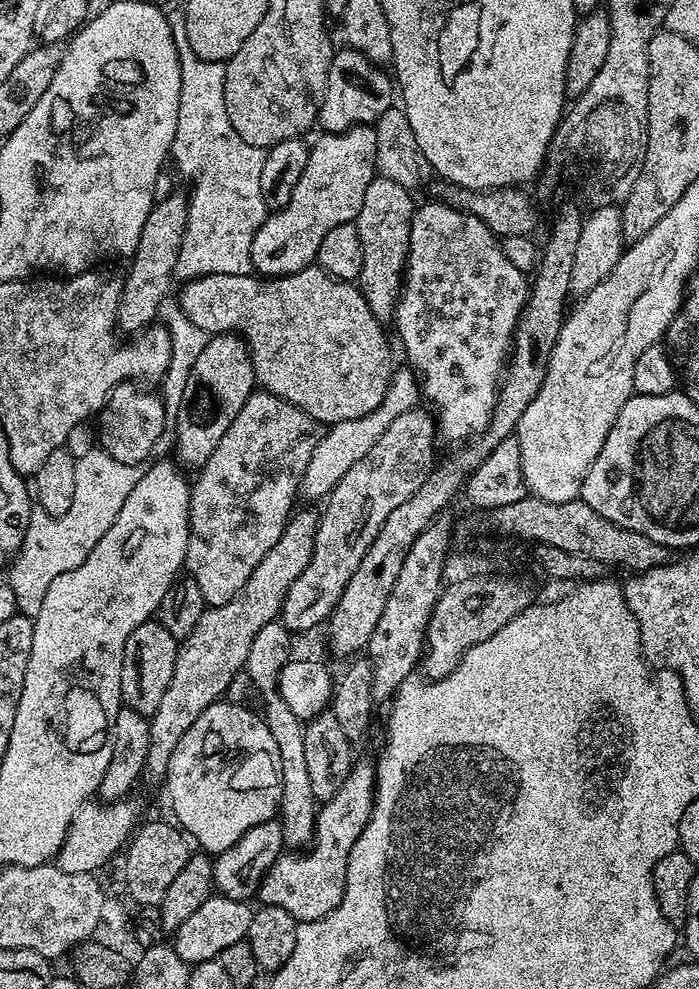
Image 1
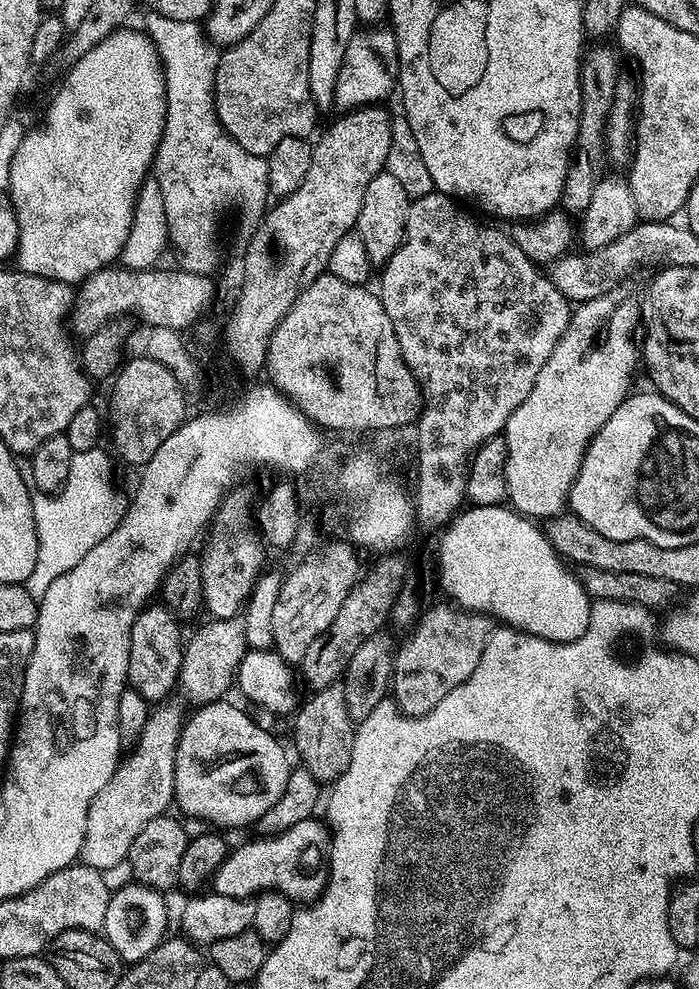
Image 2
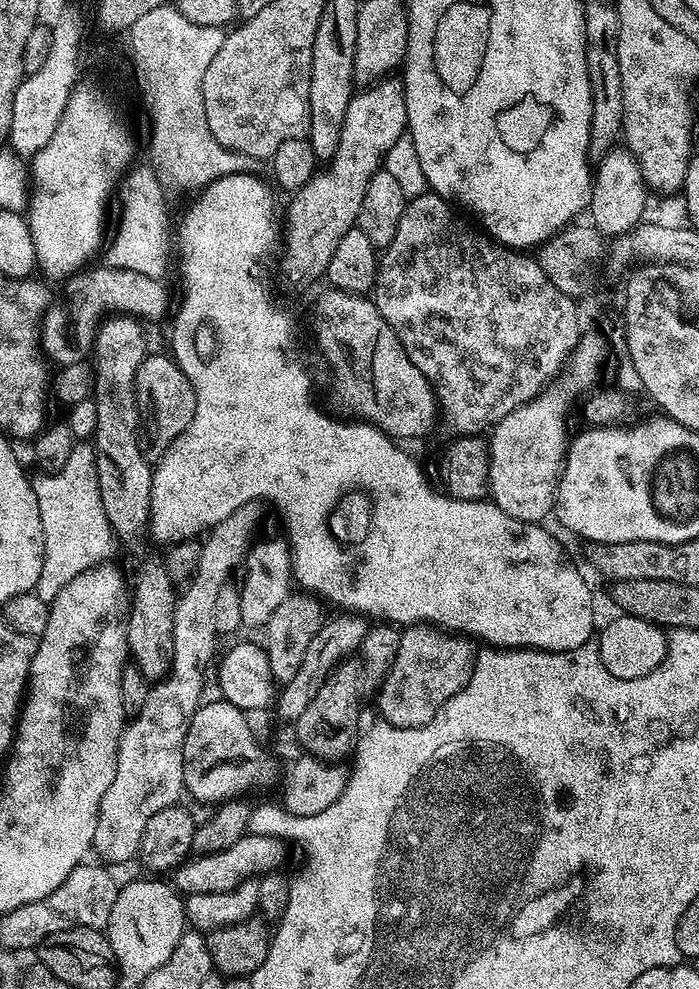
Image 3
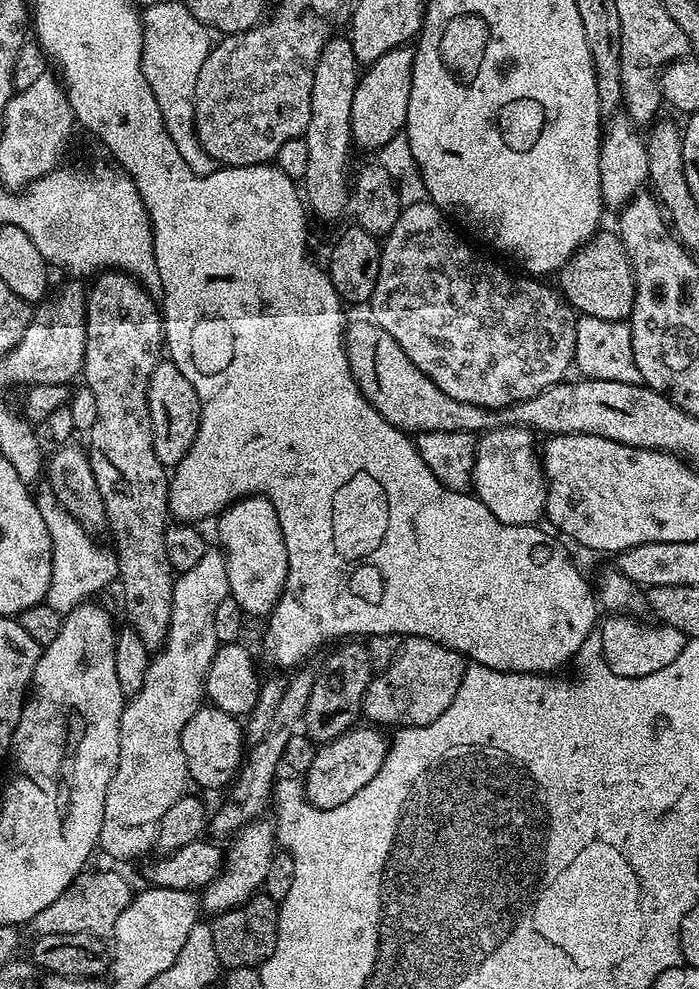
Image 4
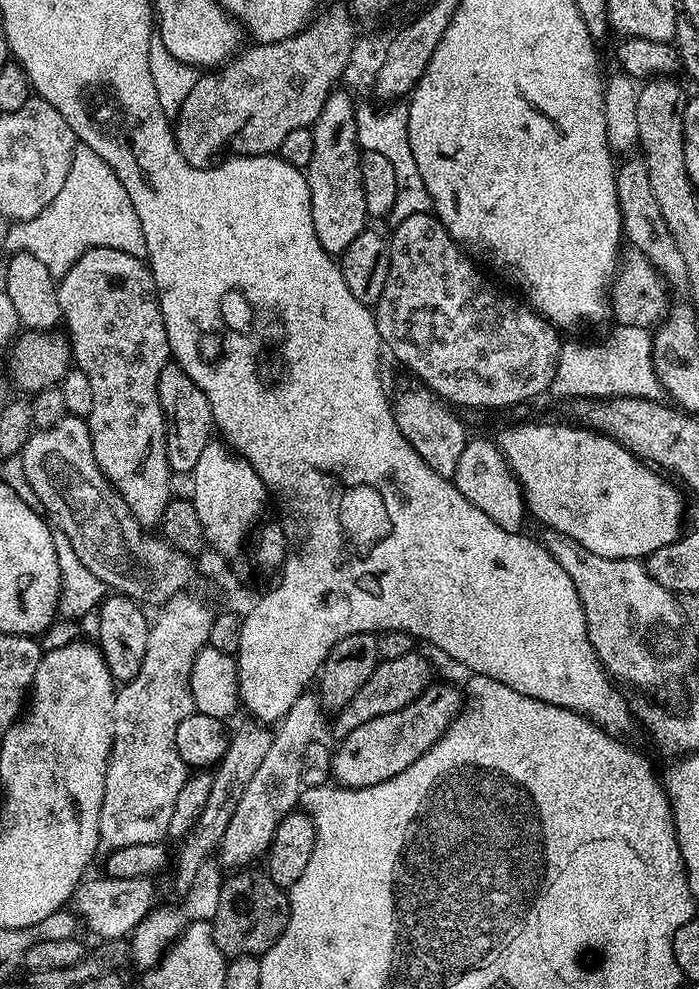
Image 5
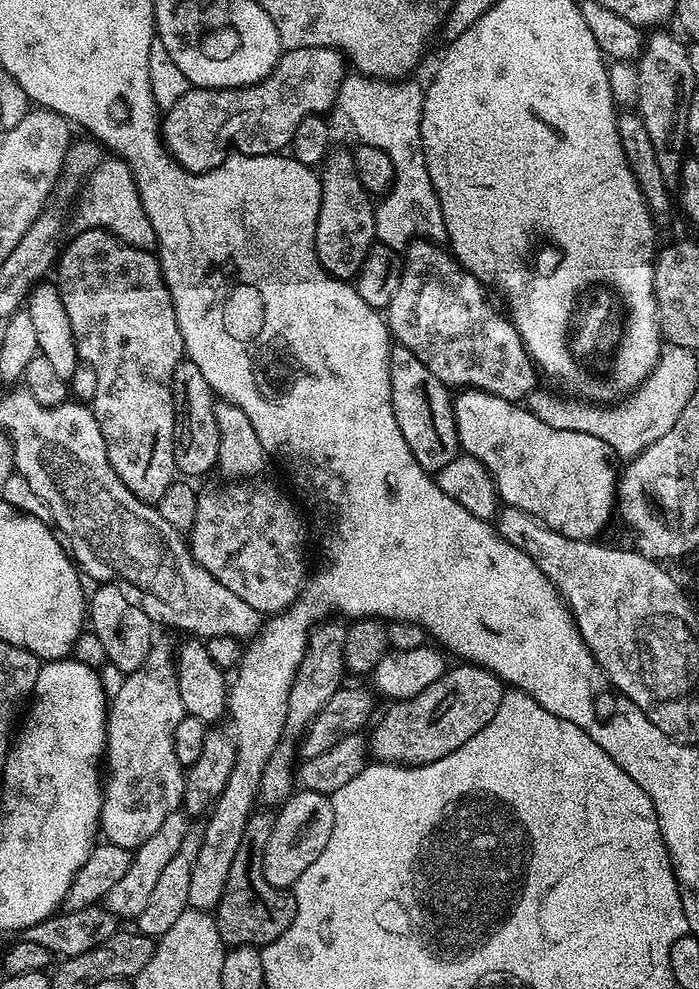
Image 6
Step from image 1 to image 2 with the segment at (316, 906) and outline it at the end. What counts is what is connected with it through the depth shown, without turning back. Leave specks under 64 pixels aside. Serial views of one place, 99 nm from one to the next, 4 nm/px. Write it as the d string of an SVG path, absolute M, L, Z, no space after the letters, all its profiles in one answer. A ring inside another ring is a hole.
M307 823L295 824L279 836L259 838L241 848L233 847L210 881L211 887L216 887L213 888L215 895L247 900L262 892L280 892L293 902L319 900L326 885L326 876L316 869L320 864L318 857L312 856L308 860L308 827Z

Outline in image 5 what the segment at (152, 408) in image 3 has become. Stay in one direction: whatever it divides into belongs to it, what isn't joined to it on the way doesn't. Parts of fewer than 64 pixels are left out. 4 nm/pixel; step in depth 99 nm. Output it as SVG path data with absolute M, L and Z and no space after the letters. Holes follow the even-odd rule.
M170 362L162 370L158 378L158 394L164 418L168 422L168 441L166 442L168 466L173 473L190 474L194 466L198 466L198 458L202 450L206 450L209 440L214 436L210 402L206 402L206 394L202 394L202 390L194 386L190 374L186 374L186 370L182 370L175 362Z

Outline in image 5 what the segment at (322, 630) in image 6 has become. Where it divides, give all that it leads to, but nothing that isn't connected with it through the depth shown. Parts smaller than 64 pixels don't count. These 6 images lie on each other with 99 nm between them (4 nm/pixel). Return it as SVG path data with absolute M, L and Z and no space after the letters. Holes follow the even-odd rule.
M306 690L275 725L270 750L267 751L262 766L255 771L254 778L247 783L226 829L225 837L221 840L218 860L225 869L243 870L255 865L255 860L259 856L261 859L267 853L282 818L286 818L288 813L300 804L300 775L304 755L308 745L317 739L316 731L320 728L320 716L322 717L322 709L319 695L315 691Z

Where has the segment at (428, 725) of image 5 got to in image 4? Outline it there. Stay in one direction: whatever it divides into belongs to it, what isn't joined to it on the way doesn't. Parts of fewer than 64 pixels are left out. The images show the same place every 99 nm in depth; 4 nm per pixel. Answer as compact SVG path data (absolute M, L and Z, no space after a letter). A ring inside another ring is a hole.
M353 726L338 738L328 741L327 744L319 745L313 751L312 761L307 772L303 773L302 783L304 795L308 801L316 808L333 808L342 806L342 802L350 802L374 774L384 764L384 759L388 753L389 741L384 740L384 736L379 727L367 726L360 728Z

